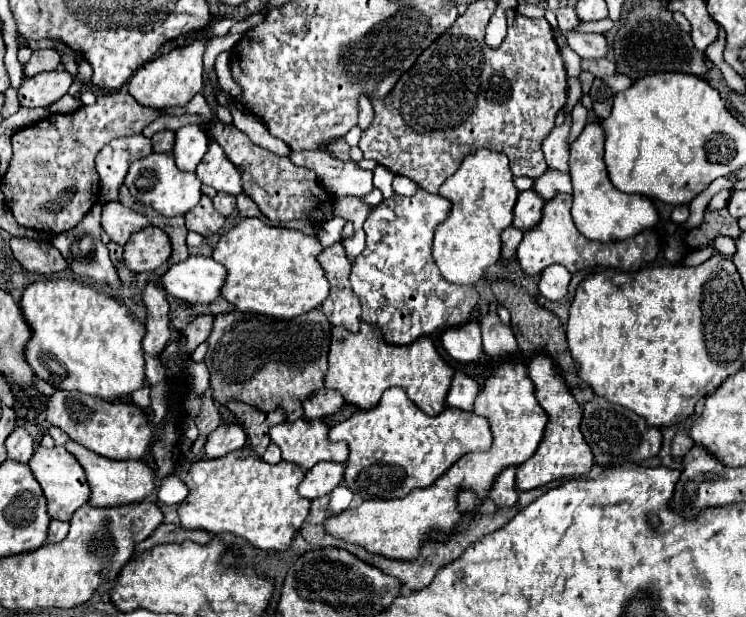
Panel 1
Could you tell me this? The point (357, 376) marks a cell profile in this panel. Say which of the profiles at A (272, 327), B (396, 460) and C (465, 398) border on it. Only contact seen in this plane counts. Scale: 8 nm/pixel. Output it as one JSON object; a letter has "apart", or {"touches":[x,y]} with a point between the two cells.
{"A":{"touches":[327,356]},"B":{"touches":[407,397]},"C":{"touches":[449,389]}}

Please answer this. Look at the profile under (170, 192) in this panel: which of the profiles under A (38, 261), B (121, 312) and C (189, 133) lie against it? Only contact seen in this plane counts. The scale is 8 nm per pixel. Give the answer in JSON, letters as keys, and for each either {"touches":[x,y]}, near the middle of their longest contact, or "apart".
{"A":"apart","B":"apart","C":{"touches":[178,167]}}

